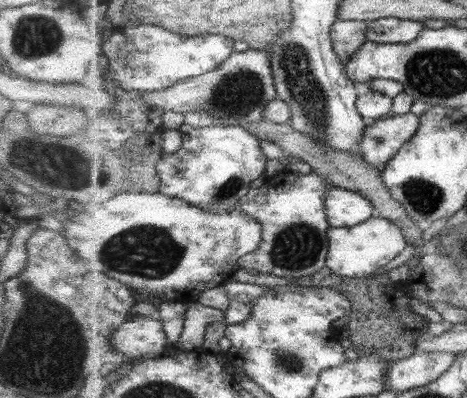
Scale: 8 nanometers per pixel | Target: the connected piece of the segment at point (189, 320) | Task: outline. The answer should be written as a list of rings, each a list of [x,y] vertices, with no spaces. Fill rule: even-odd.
[[[198,300],[189,301],[188,306],[182,336],[174,346],[177,349],[192,351],[203,346],[210,325],[226,320],[226,312],[204,306]]]

